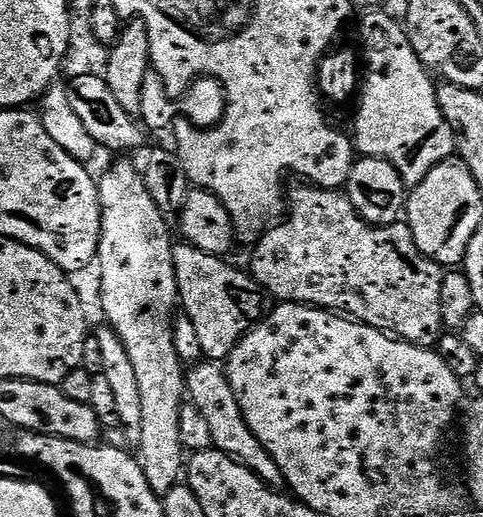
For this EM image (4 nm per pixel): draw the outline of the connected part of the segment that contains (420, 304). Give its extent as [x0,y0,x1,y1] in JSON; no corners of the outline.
[251,185,443,347]

